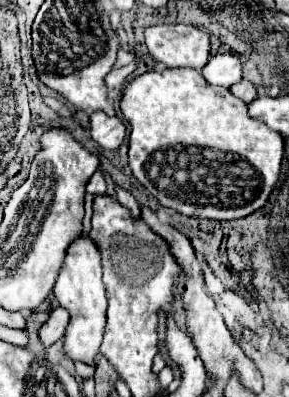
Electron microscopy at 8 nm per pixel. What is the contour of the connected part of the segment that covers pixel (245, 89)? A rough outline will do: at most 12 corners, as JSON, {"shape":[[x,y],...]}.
{"shape":[[241,79],[231,87],[231,93],[245,103],[257,97],[257,87]]}

